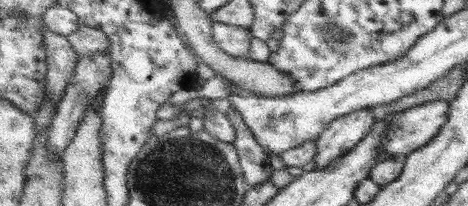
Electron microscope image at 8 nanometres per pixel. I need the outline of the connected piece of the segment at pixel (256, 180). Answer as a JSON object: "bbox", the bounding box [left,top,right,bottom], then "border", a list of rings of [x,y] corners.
{"bbox":[228,105,277,189],"border":[[[232,105],[232,112],[228,113],[228,116],[238,129],[238,141],[235,146],[240,154],[248,186],[254,189],[271,182],[272,174],[277,167],[274,159],[260,146],[258,138],[235,106]]]}

